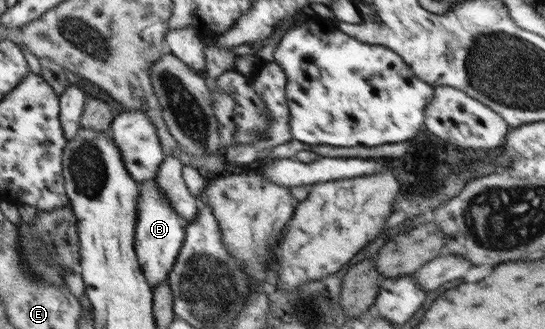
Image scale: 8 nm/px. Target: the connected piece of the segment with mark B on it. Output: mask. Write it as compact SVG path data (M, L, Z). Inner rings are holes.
M140 183L134 250L141 270L152 289L168 280L168 274L179 257L179 252L182 251L185 229L185 220L172 210L156 183Z

